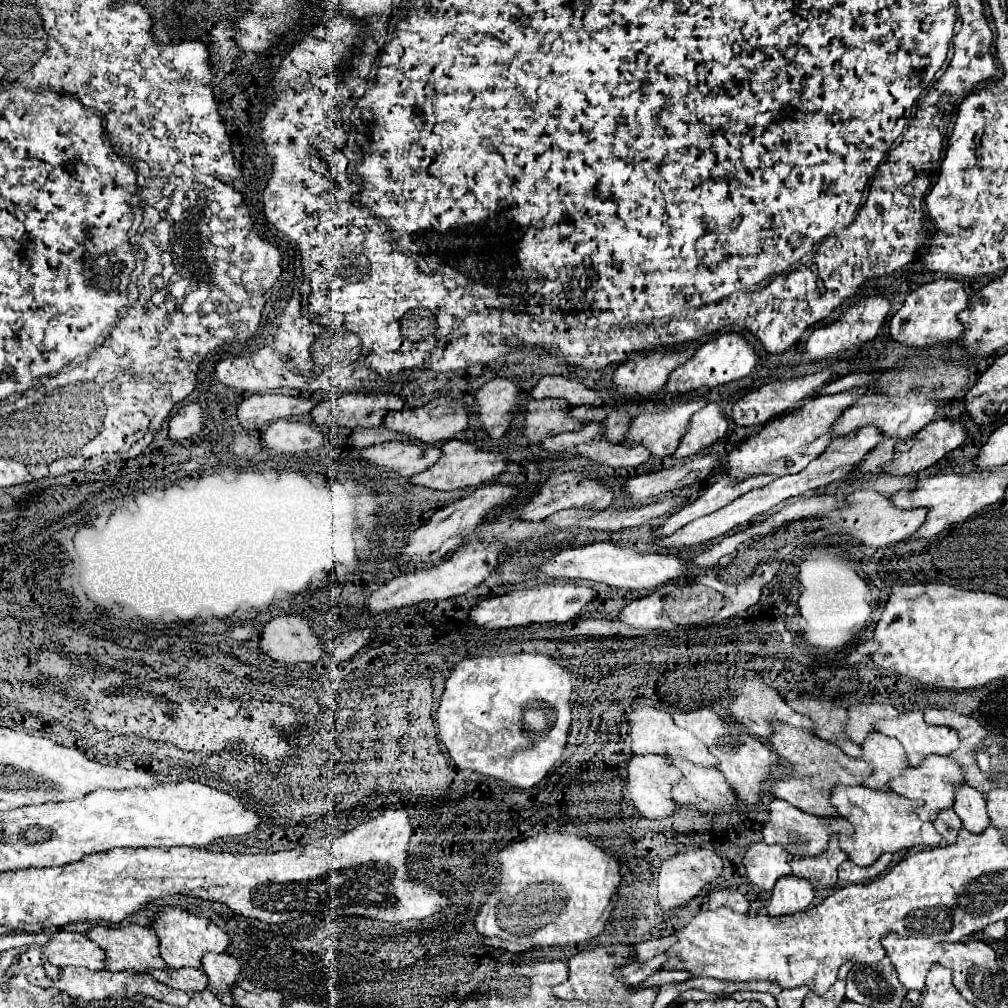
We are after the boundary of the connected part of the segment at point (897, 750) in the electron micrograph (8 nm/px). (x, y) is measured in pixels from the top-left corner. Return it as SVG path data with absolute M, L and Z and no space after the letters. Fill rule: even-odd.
M871 731L871 735L867 735L867 739L861 743L861 751L863 751L861 759L865 763L871 763L871 767L875 767L875 771L871 771L871 775L863 781L863 785L871 789L889 791L885 783L893 775L899 775L899 771L907 765L903 745L893 737Z

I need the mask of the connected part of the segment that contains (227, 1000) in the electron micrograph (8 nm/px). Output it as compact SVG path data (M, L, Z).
M207 953L203 955L201 971L207 975L207 989L219 997L225 1005L235 1005L231 999L231 985L239 977L239 963L231 955L219 955L219 953Z

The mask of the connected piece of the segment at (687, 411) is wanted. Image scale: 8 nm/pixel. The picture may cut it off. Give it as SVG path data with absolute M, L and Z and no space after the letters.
M697 397L693 401L681 401L681 403L675 403L671 407L659 403L659 401L647 401L643 403L643 413L637 415L631 423L631 429L627 433L627 439L623 441L625 445L627 443L643 443L651 455L655 457L665 457L665 455L673 455L675 449L679 447L679 437L685 435L687 431L687 423L691 421L691 415L699 409L703 409L707 405L707 397Z

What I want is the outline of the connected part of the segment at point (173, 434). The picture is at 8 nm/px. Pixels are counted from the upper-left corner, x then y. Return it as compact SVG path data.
M199 403L183 405L169 421L169 437L173 441L197 435L203 429L203 407Z

